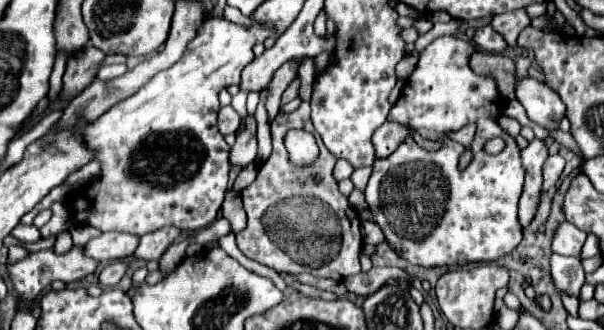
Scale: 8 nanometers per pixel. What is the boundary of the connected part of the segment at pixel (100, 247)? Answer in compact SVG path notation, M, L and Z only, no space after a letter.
M105 232L99 238L89 240L83 246L83 254L97 262L109 262L115 258L133 256L137 244L139 244L139 236L127 232Z

